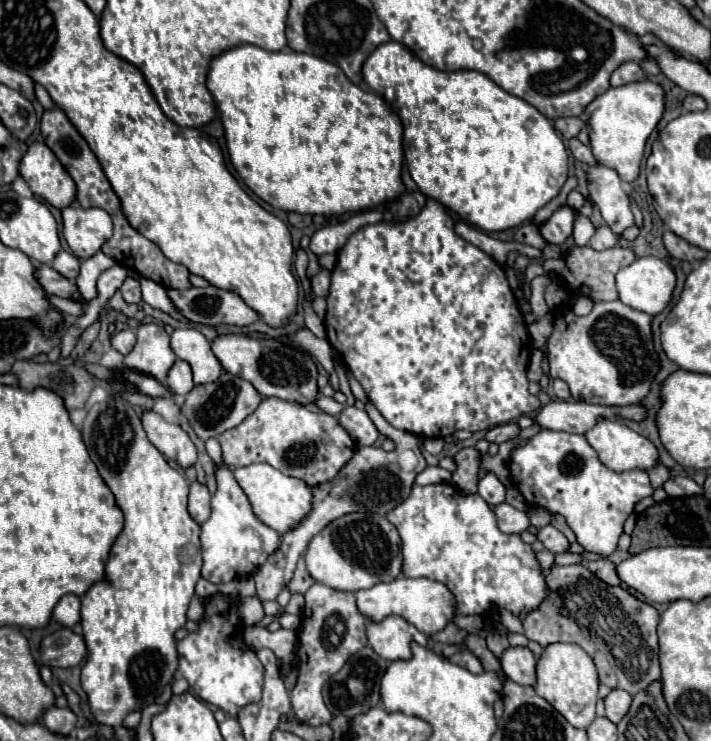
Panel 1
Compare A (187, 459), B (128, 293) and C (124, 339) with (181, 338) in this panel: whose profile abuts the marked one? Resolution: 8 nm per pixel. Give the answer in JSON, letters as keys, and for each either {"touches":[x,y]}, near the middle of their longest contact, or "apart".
{"A":"apart","B":"apart","C":"apart"}

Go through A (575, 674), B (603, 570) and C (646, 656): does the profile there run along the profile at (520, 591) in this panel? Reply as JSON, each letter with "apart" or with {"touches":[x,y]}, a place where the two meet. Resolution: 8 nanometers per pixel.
{"A":"apart","B":"apart","C":{"touches":[542,602]}}

